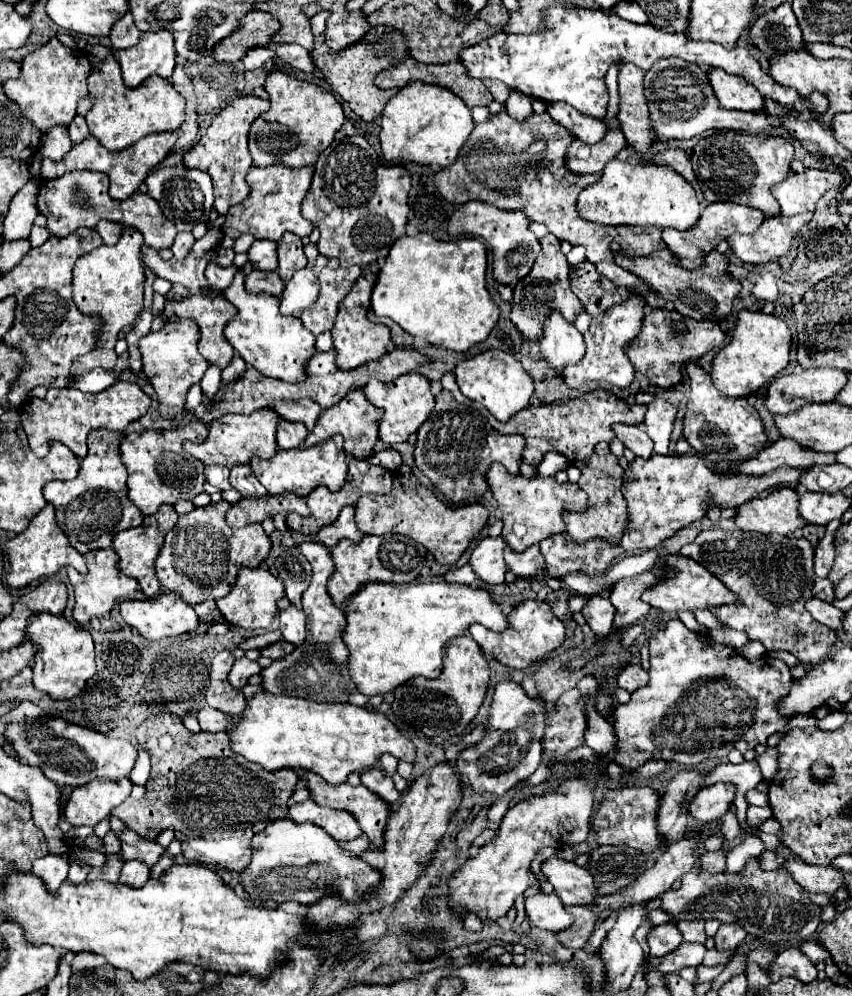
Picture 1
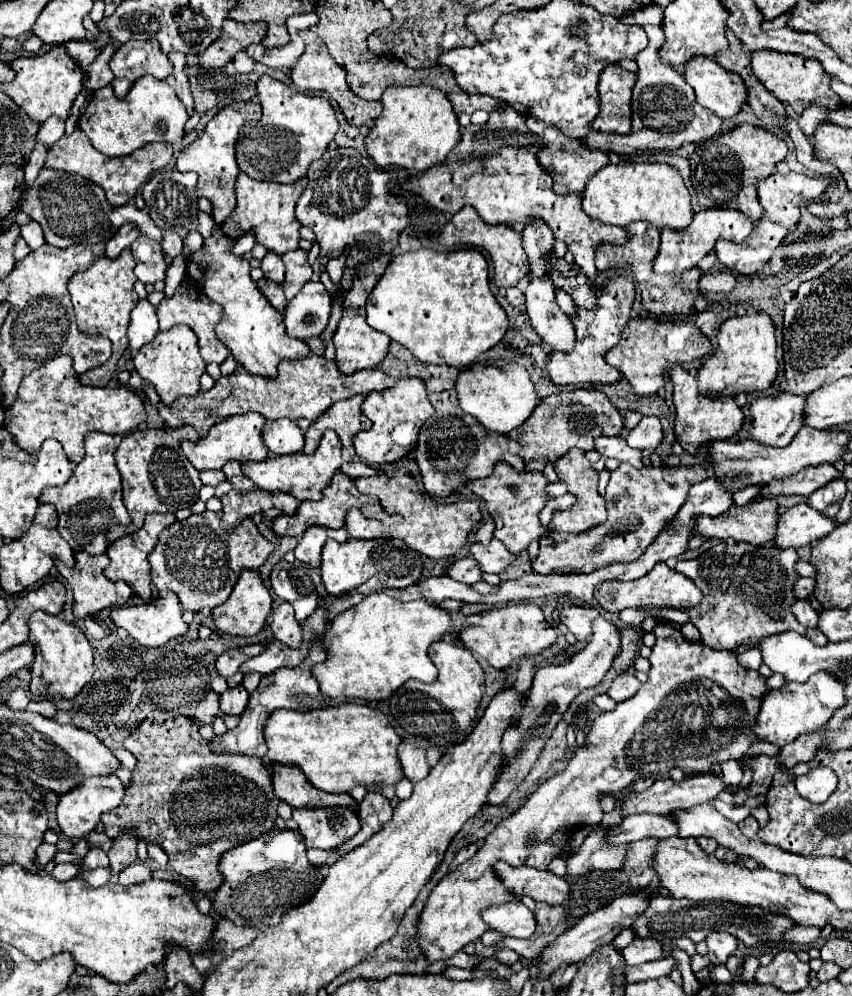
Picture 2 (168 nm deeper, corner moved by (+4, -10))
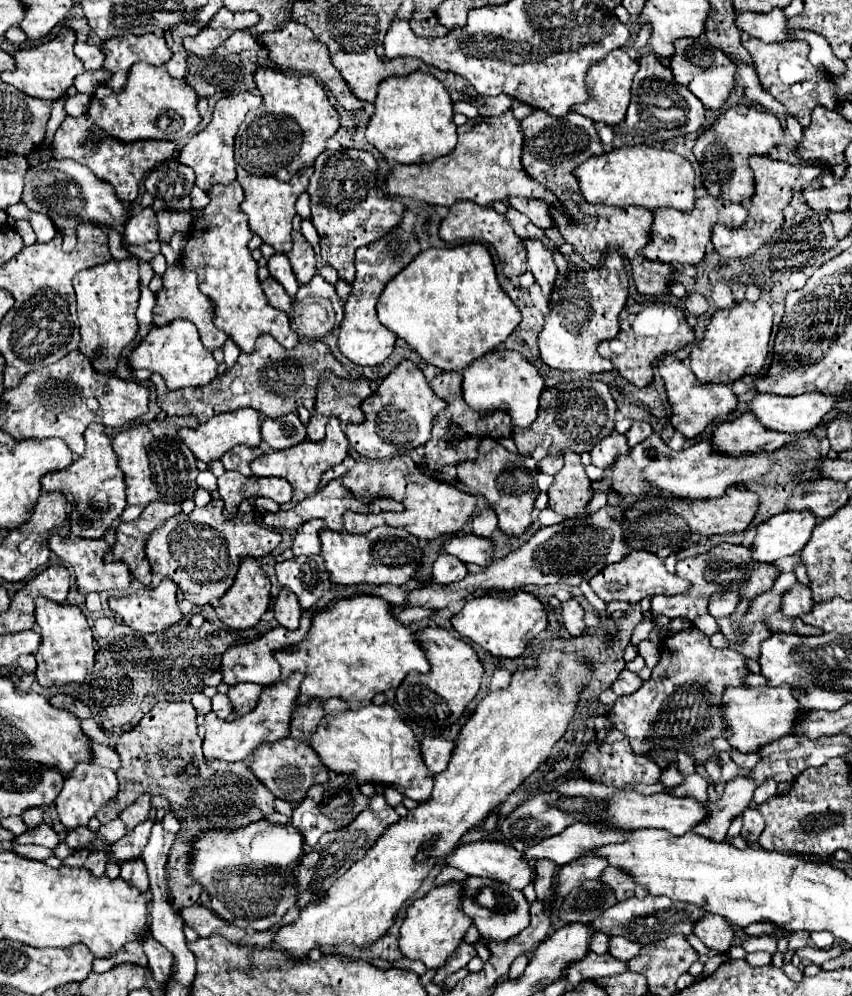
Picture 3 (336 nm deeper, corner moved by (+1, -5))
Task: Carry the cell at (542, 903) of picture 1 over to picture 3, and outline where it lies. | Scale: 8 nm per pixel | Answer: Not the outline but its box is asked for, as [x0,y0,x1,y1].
[459,876,531,940]

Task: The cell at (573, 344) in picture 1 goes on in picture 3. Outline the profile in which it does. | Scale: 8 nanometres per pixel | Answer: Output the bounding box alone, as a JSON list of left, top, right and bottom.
[525,238,557,296]

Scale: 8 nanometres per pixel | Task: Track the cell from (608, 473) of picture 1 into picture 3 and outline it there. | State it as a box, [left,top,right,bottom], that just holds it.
[549,450,591,518]

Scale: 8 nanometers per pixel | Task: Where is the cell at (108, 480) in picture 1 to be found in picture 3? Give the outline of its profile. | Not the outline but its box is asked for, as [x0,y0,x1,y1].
[41,424,127,538]

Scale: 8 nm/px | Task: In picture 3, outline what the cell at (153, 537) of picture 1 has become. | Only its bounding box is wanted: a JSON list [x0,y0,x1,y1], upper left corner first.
[105,502,181,586]

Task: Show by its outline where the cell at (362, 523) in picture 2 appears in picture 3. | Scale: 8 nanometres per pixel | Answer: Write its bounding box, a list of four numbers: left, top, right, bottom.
[343,456,477,540]

